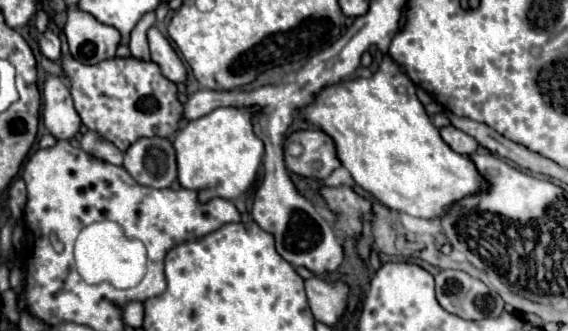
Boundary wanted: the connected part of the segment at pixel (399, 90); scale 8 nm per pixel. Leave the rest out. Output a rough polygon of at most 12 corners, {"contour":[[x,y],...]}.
{"contour":[[406,72],[324,88],[302,116],[392,210],[432,220],[490,184]]}

